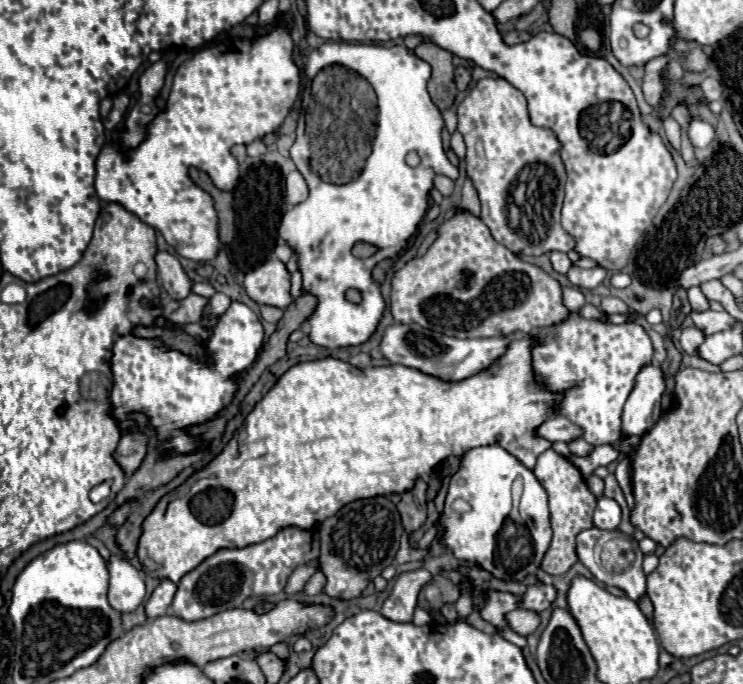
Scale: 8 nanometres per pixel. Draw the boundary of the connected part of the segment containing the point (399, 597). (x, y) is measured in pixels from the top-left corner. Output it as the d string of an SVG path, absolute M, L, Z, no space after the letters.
M424 568L402 572L396 578L392 594L382 604L380 614L394 622L412 622L412 614L417 606L418 592L430 580L432 580L432 574Z

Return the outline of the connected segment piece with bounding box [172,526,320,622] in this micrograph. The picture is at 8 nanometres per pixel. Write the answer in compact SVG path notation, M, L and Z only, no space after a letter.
M288 526L276 536L252 546L218 550L214 556L206 558L200 566L196 566L196 570L184 574L184 578L178 582L178 590L172 600L174 616L194 622L230 608L238 608L250 596L274 596L284 590L286 580L294 568L308 564L318 556L318 530L300 530L296 526Z

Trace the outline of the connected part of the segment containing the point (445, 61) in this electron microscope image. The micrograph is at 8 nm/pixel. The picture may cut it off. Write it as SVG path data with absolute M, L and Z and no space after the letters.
M416 46L414 54L422 58L424 62L430 64L430 58L440 60L440 66L432 66L432 78L428 84L428 92L432 96L432 102L440 108L446 110L454 104L456 100L456 84L454 84L454 66L452 66L452 54L444 48L440 50L418 50L418 48L430 48L430 46Z

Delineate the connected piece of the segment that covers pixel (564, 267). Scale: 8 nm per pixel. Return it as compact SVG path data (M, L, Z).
M552 252L550 254L550 260L552 260L552 268L558 272L558 274L566 274L572 266L570 258L564 254L564 252Z

